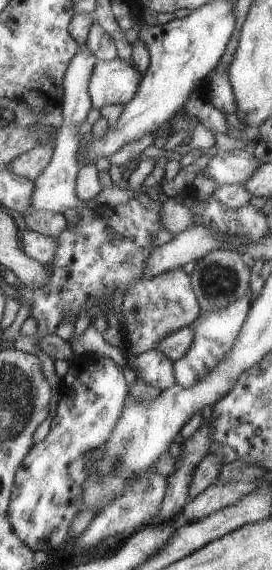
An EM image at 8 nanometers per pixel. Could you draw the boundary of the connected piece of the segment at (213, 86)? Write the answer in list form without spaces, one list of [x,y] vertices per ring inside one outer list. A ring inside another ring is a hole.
[[[229,66],[221,71],[214,68],[206,76],[200,91],[200,100],[212,104],[223,116],[236,114],[236,98],[234,98],[232,86],[229,86]]]

